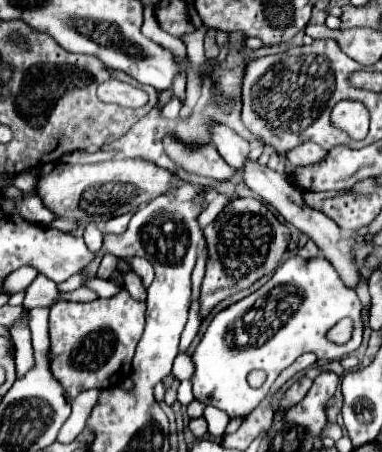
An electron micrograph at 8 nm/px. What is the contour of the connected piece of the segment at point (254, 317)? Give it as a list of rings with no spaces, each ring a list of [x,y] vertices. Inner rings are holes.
[[[289,258],[277,268],[267,284],[263,284],[243,300],[223,308],[209,322],[201,342],[191,356],[195,364],[195,374],[191,376],[195,400],[215,406],[227,412],[231,418],[247,416],[269,394],[275,378],[301,354],[315,352],[321,360],[341,360],[357,350],[363,338],[359,312],[361,300],[357,298],[355,290],[343,284],[337,270],[331,266],[331,262],[327,262],[327,258]],[[343,318],[353,320],[351,340],[345,344],[329,342],[325,338],[325,332]],[[251,370],[263,370],[267,374],[263,386],[249,386],[247,374]]]

